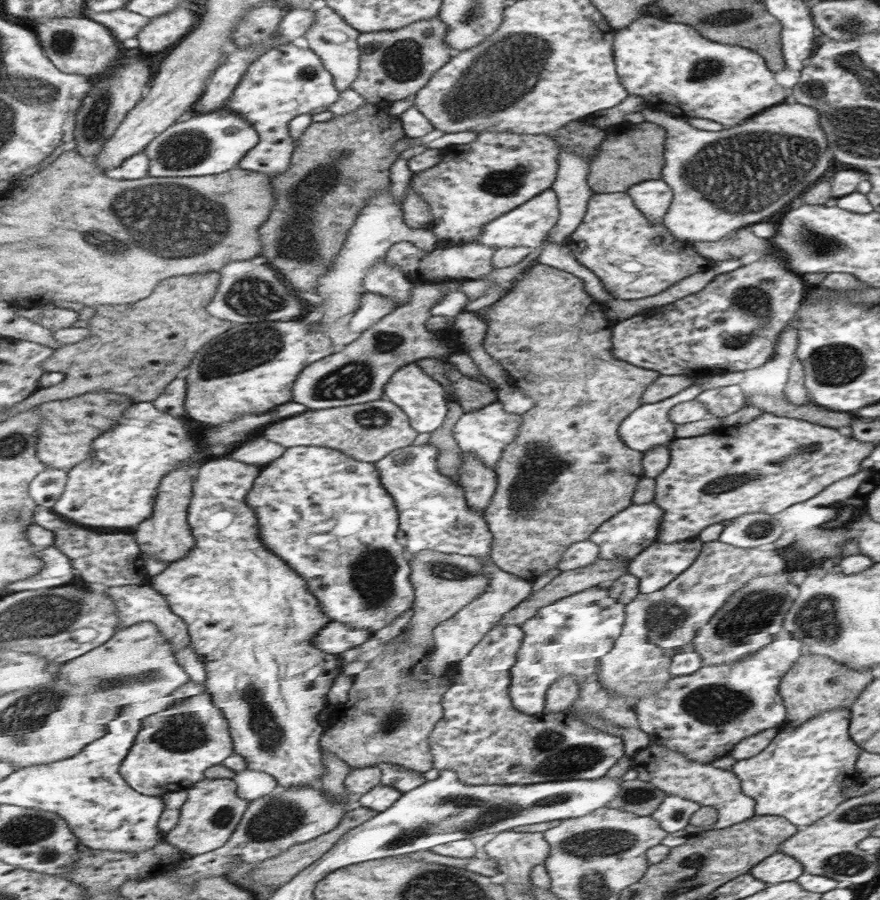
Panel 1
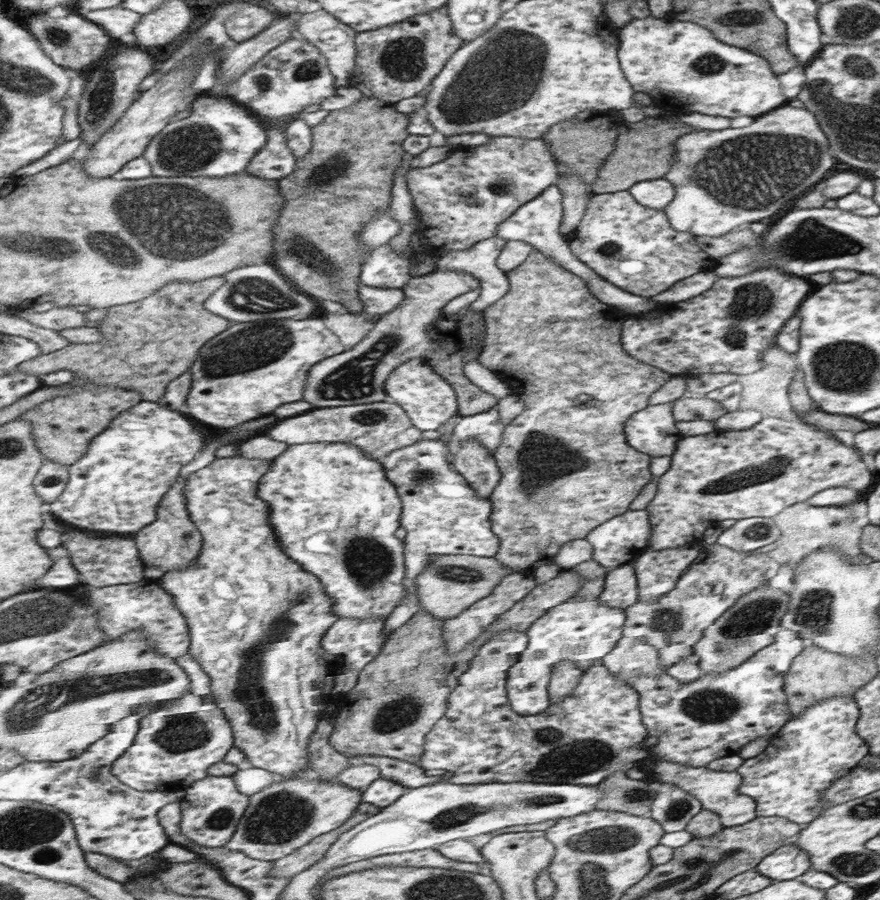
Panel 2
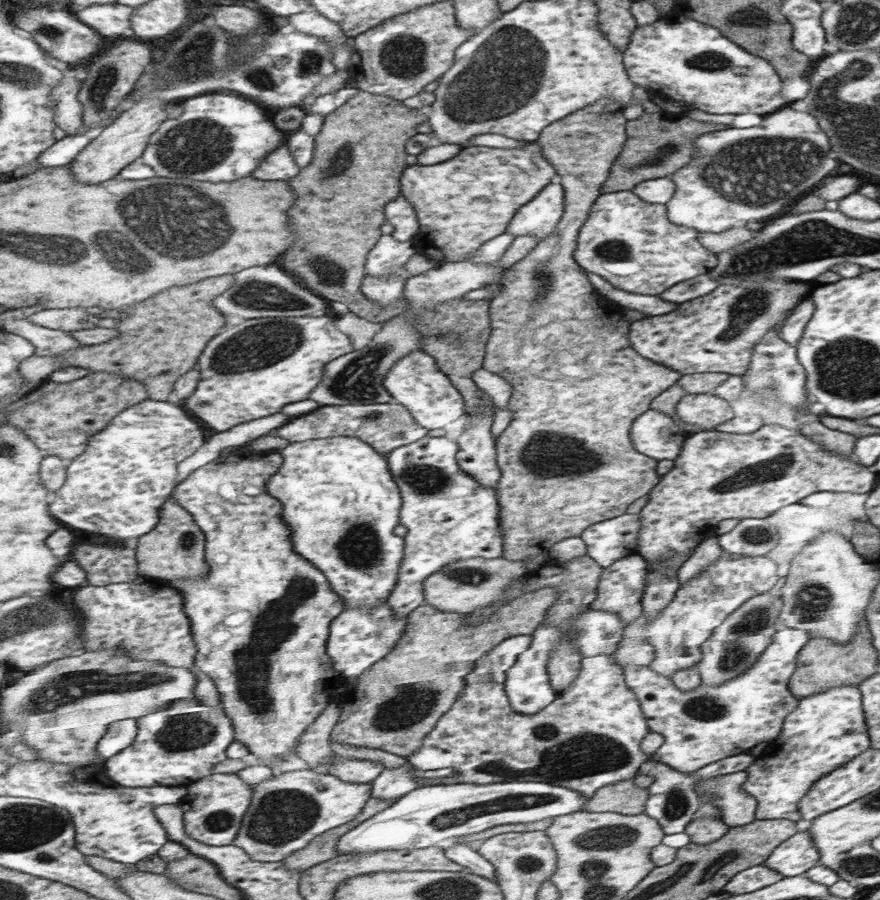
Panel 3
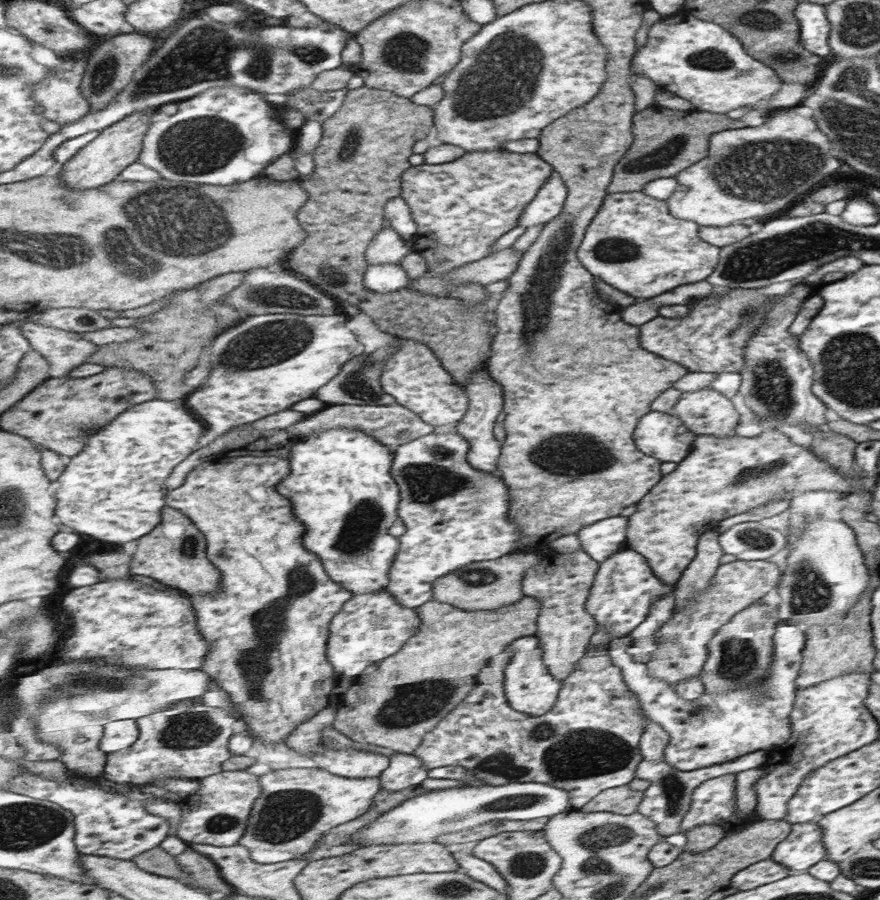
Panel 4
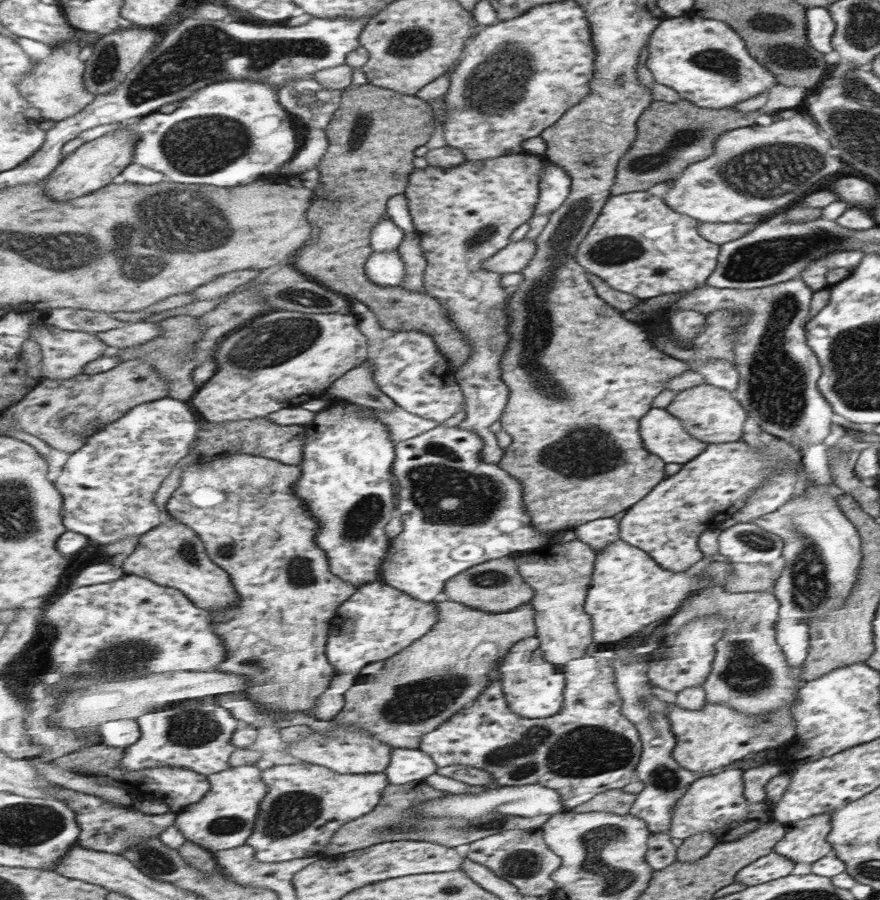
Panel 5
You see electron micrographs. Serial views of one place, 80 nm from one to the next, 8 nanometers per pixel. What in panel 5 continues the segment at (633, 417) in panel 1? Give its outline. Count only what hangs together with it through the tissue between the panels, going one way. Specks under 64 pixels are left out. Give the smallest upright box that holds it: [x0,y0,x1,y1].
[639,408,706,464]

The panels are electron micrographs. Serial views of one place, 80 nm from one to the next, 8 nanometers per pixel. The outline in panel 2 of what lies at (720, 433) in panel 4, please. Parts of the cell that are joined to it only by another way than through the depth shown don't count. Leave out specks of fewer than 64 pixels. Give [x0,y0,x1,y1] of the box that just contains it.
[671,395,726,422]

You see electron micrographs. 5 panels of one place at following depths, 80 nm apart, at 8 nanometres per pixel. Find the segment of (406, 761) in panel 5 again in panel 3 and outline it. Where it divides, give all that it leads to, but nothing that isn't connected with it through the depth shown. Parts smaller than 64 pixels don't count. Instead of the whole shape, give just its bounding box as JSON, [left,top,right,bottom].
[369,768,419,800]

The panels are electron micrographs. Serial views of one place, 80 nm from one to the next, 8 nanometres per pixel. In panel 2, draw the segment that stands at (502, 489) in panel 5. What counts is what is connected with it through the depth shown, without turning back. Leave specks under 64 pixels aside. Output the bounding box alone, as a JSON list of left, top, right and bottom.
[379,439,501,636]

